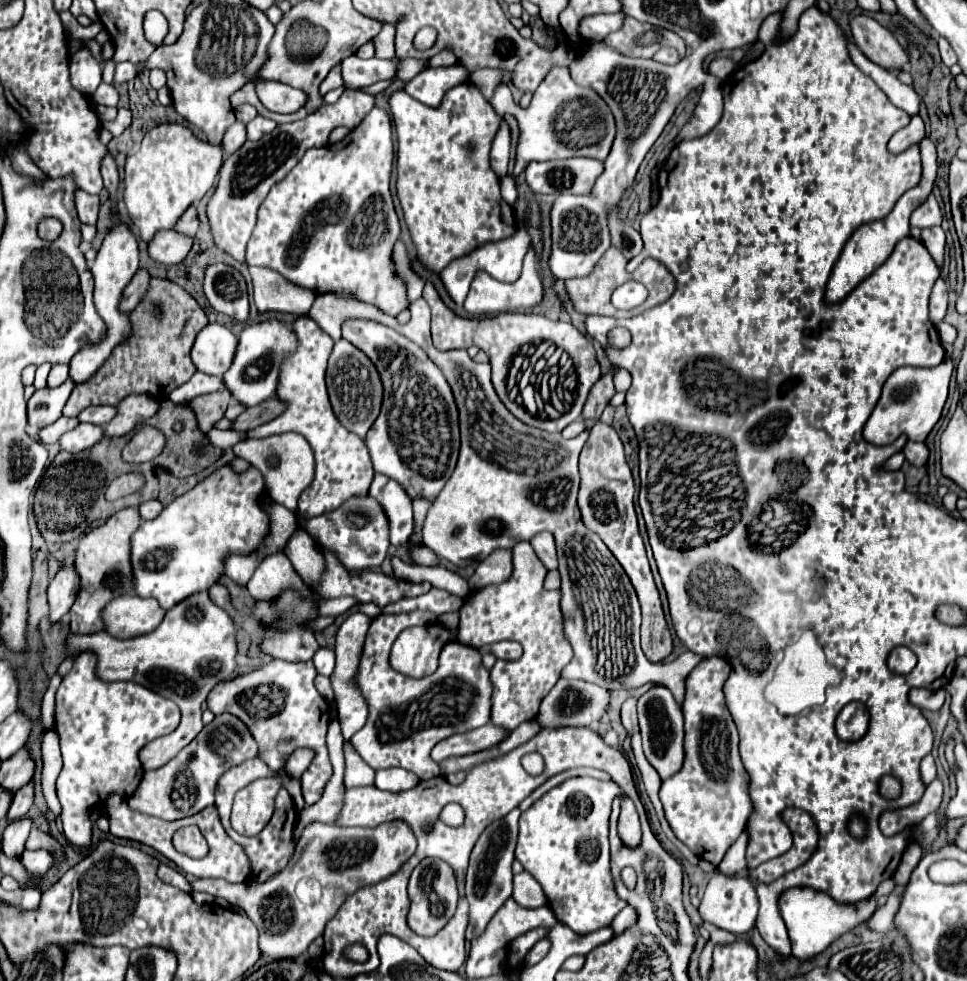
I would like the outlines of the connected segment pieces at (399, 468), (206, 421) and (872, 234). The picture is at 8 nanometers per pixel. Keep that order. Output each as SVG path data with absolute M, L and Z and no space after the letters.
M347 321L343 325L343 339L353 343L357 349L361 349L377 367L381 381L383 381L383 405L377 421L367 433L365 445L369 449L373 467L377 473L383 473L407 491L411 499L427 499L433 503L455 471L457 457L459 457L459 411L455 405L455 397L451 395L451 387L447 379L443 379L443 373L435 363L431 363L429 355L421 351L401 333L397 333L391 327L385 327L375 321Z
M227 389L209 393L209 395L199 395L199 397L191 399L189 407L193 409L193 413L197 417L197 427L203 433L213 429L213 423L223 417L229 401L231 401L231 393Z
M923 139L921 141L921 181L915 185L915 189L909 189L907 193L903 193L903 197L895 203L893 211L885 217L885 219L879 219L879 221L871 221L867 225L861 225L845 243L835 267L833 267L833 273L829 277L829 283L827 283L827 291L825 291L825 303L839 303L843 301L863 279L867 279L877 267L881 267L887 257L891 255L895 243L899 239L903 239L907 235L907 227L909 227L909 217L911 213L927 199L927 195L931 193L933 189L933 181L935 181L935 173L937 173L937 153L935 153L935 145L931 139Z

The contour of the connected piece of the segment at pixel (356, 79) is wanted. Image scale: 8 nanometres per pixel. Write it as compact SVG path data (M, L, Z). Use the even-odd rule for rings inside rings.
M357 55L347 57L343 63L343 83L347 89L363 89L377 81L393 79L397 59L359 59Z

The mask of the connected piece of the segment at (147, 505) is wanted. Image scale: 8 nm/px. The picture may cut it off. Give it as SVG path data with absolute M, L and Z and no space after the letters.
M143 501L137 505L137 511L141 515L141 519L155 519L155 515L159 515L163 511L161 503L159 501Z

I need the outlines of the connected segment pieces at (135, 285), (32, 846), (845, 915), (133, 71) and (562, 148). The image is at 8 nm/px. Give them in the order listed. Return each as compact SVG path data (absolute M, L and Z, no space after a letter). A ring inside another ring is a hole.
M139 269L137 273L135 273L135 277L131 279L131 283L125 287L125 291L123 291L123 299L119 301L119 311L123 311L123 313L129 313L129 311L133 311L135 309L135 305L141 301L141 297L145 295L145 291L147 291L147 285L149 285L149 271L145 271L145 269Z
M37 827L31 829L29 839L27 839L27 843L25 843L25 848L29 850L47 849L49 853L55 853L57 859L63 857L63 847L61 847L53 837L49 837L47 833L39 831Z
M797 887L797 889L789 889L783 893L779 907L781 907L781 915L785 919L789 937L791 937L793 955L799 961L811 961L815 955L825 951L837 937L841 937L845 933L845 927L853 927L861 921L867 921L875 913L878 904L877 899L872 895L869 899L863 899L855 905L839 905L821 891Z
M117 63L117 69L115 69L115 83L131 81L137 73L139 73L139 67L135 67L135 65L131 65L131 63Z
M553 67L535 89L531 105L511 111L519 123L519 143L515 165L523 171L531 161L551 161L569 157L593 157L605 161L615 139L615 119L603 99L587 87L579 87L567 67Z

